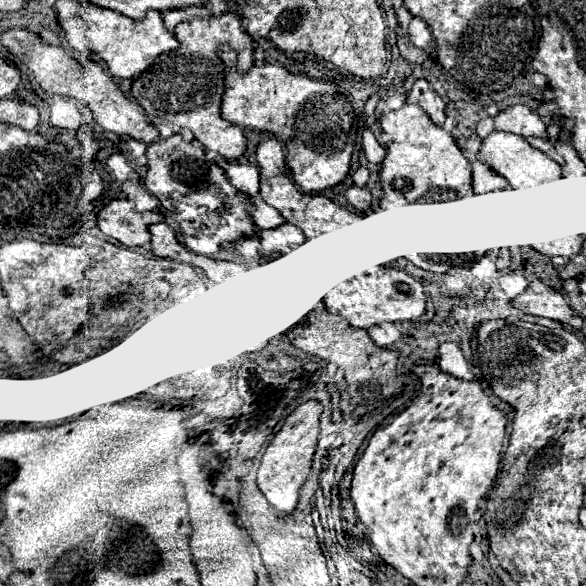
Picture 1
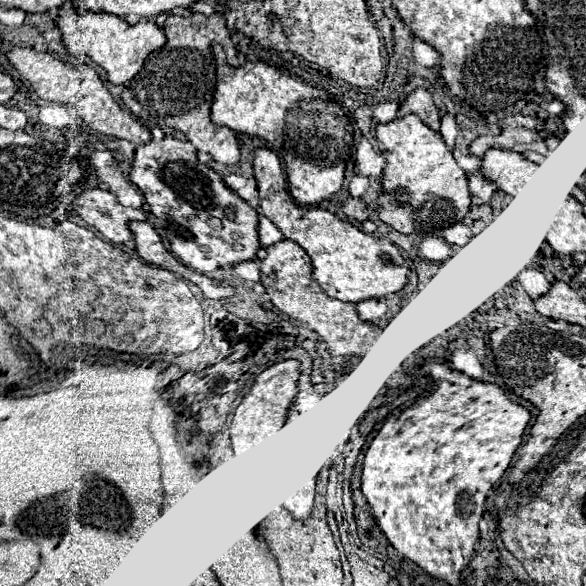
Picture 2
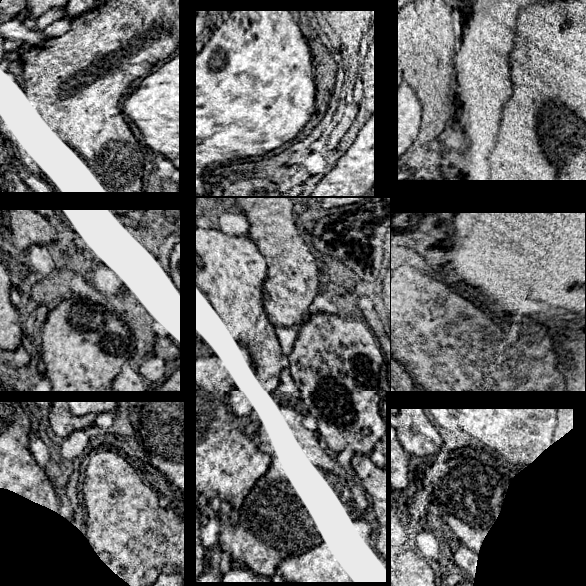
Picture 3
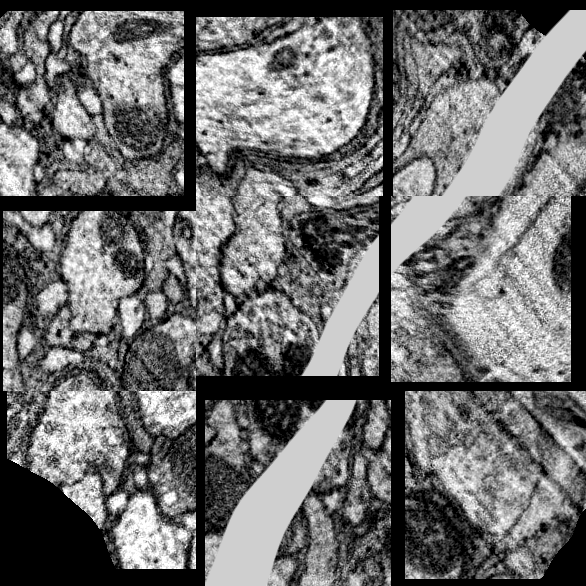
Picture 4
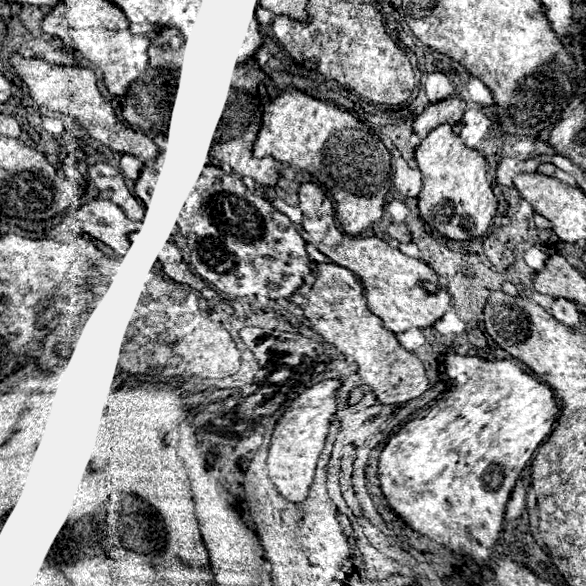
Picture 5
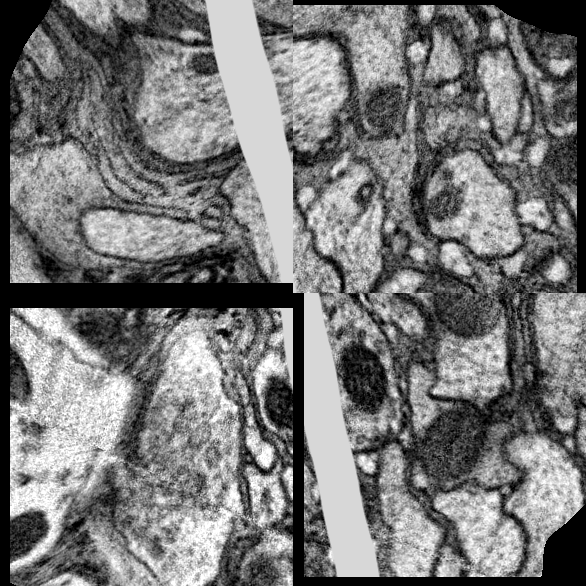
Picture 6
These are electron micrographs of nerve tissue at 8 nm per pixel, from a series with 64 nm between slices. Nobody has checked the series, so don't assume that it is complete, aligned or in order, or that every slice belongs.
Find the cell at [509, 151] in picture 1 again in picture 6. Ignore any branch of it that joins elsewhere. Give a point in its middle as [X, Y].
[505, 85]

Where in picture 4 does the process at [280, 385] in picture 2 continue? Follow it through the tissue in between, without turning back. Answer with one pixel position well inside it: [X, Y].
[406, 191]

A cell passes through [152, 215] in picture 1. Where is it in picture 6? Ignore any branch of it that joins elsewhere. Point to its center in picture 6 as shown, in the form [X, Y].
[268, 503]

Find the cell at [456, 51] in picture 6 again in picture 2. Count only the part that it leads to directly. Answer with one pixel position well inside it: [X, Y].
[564, 302]

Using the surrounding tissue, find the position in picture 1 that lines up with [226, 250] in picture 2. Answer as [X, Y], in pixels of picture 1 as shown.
[231, 235]

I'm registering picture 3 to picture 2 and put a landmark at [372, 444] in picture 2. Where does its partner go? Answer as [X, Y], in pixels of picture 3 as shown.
[286, 142]

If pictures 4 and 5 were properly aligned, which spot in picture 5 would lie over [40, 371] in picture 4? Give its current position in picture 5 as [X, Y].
[437, 73]

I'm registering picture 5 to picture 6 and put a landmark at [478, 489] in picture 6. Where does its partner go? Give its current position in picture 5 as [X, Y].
[142, 61]

